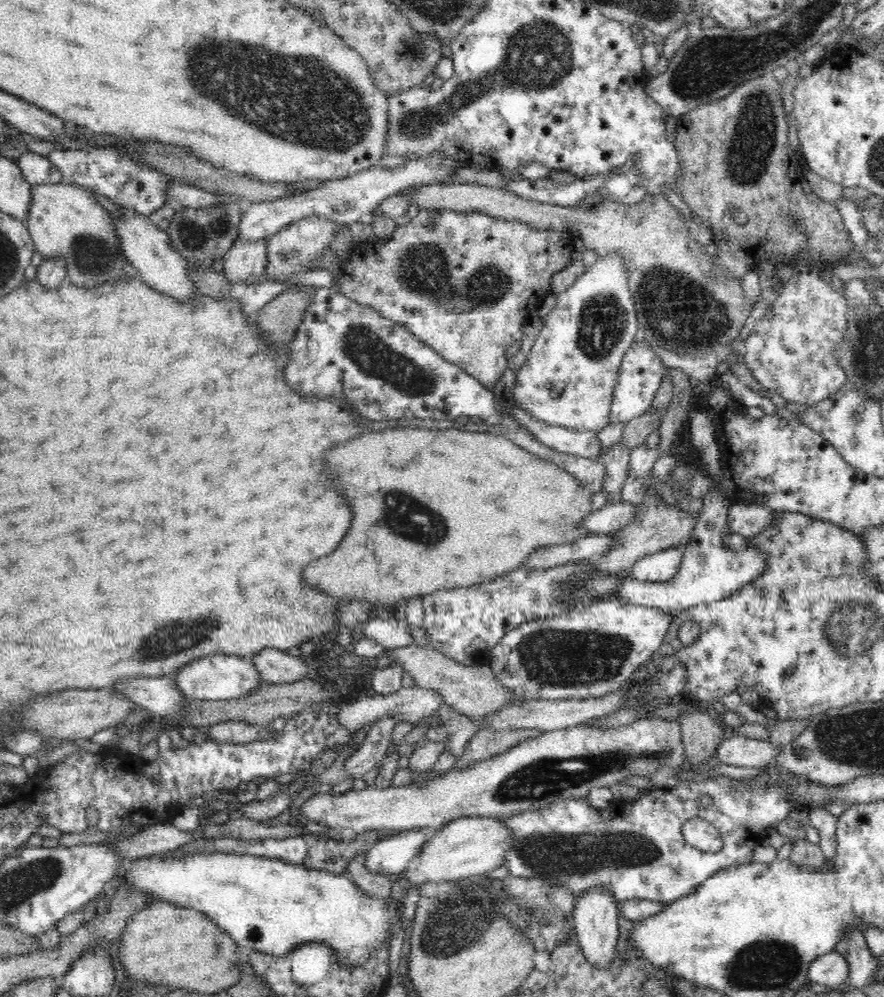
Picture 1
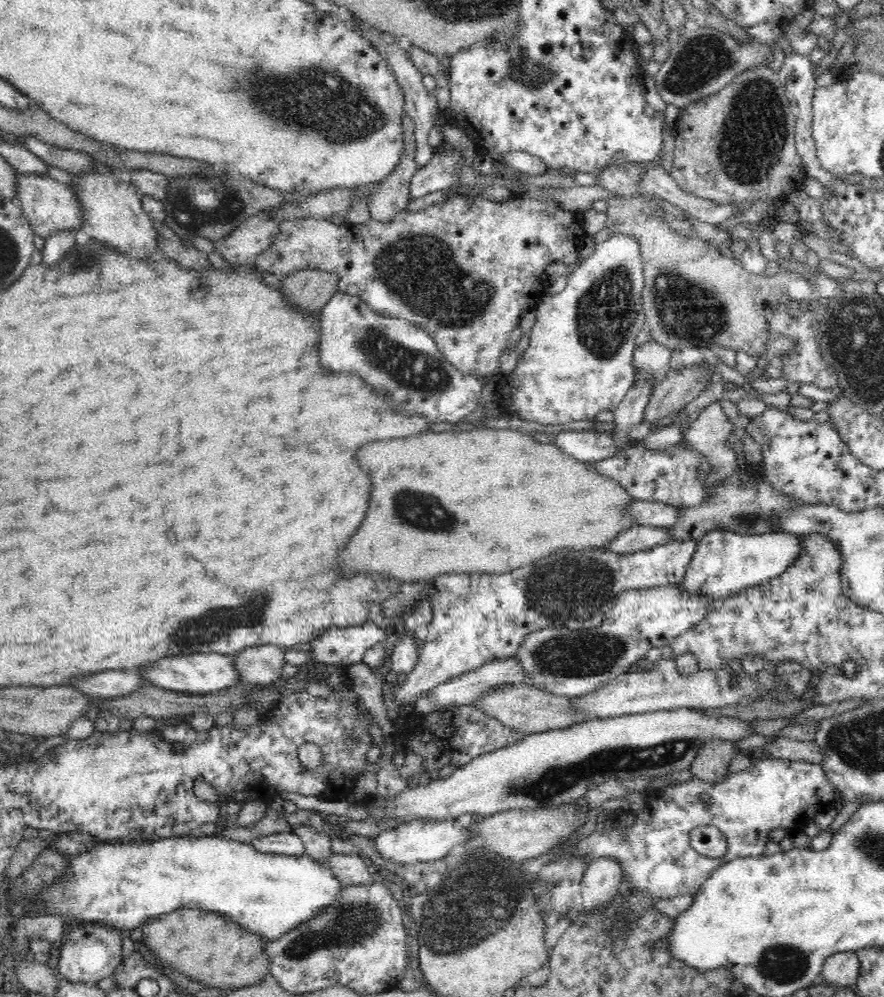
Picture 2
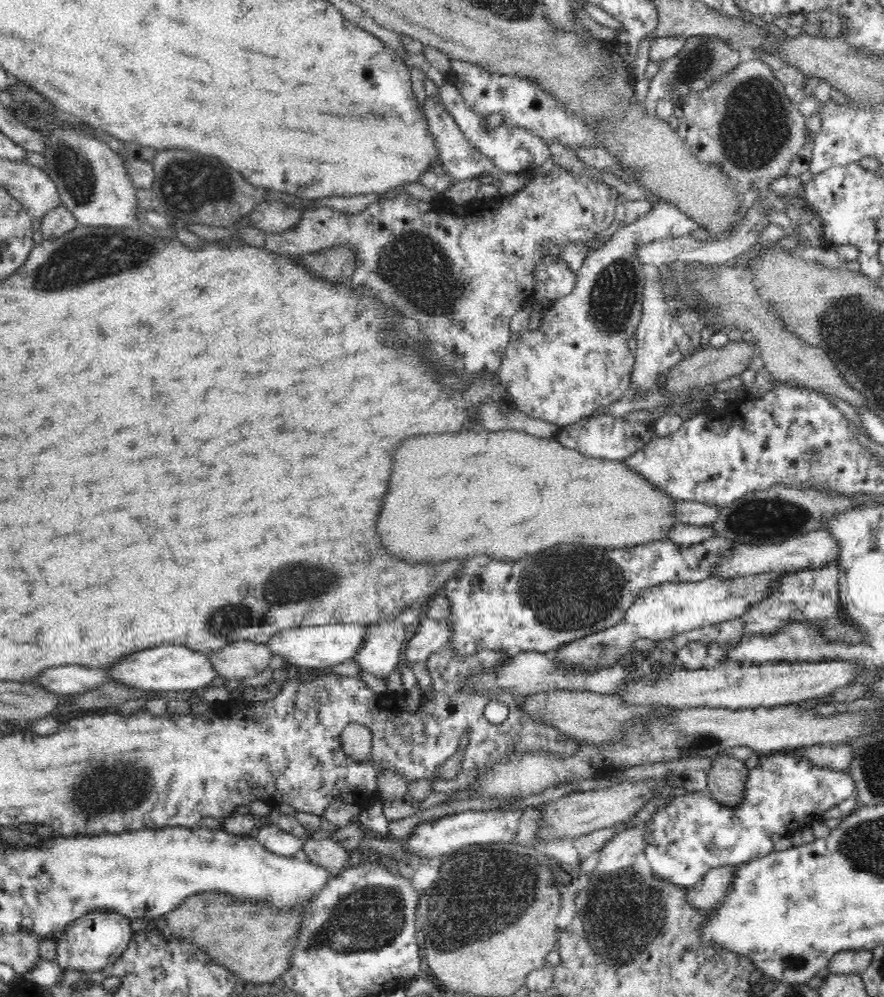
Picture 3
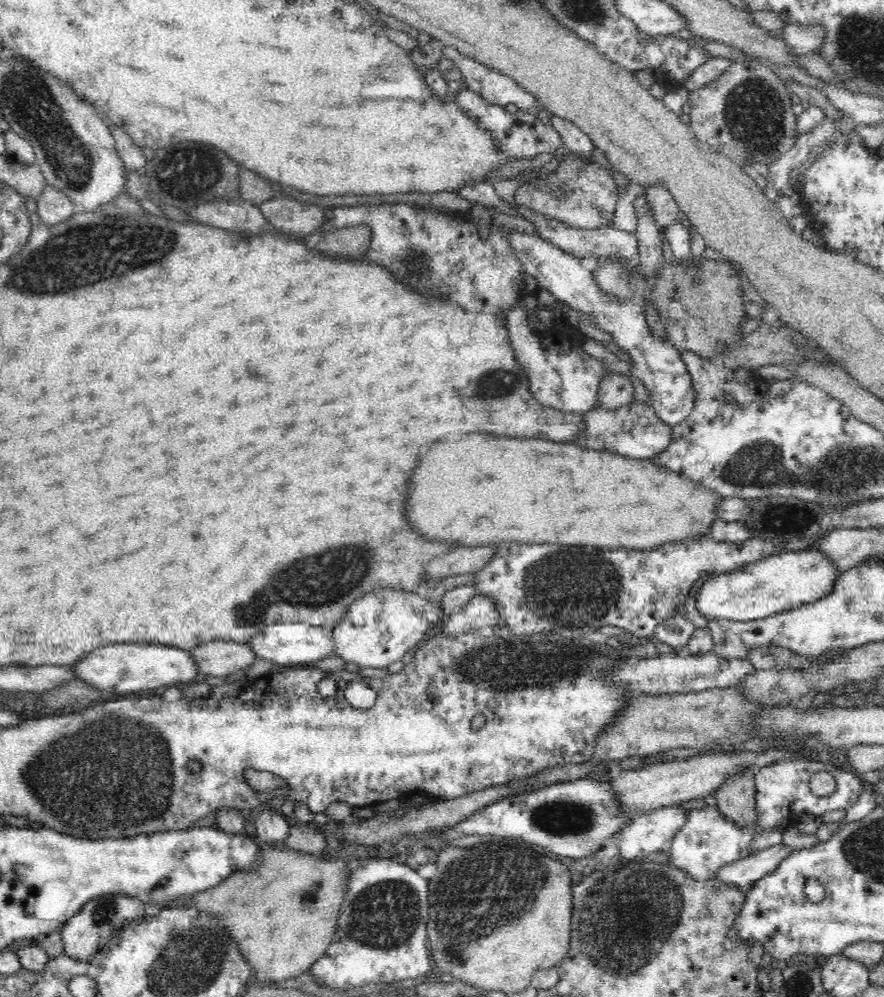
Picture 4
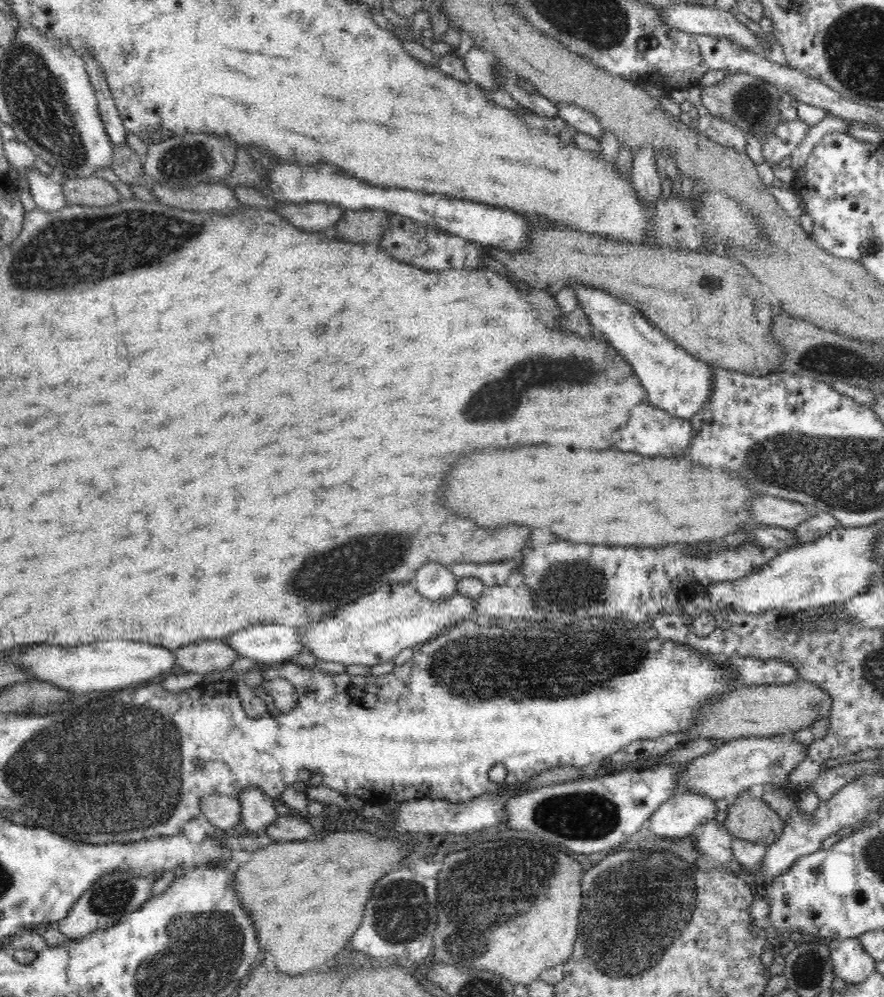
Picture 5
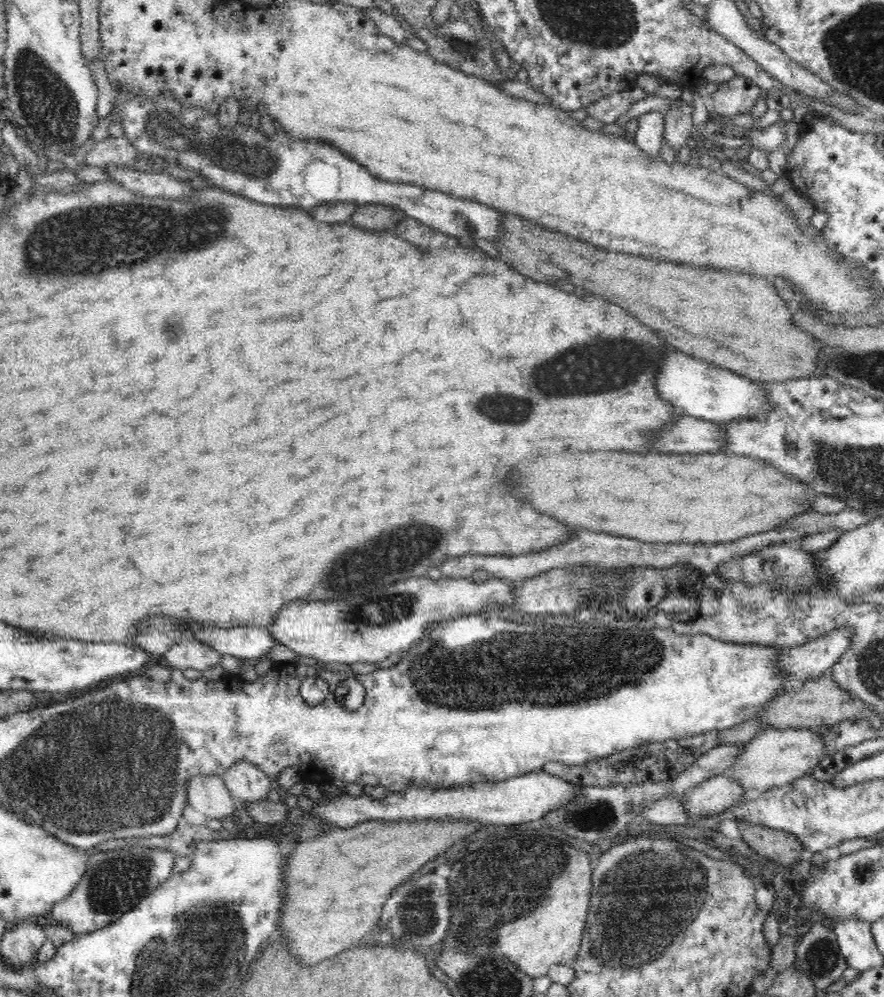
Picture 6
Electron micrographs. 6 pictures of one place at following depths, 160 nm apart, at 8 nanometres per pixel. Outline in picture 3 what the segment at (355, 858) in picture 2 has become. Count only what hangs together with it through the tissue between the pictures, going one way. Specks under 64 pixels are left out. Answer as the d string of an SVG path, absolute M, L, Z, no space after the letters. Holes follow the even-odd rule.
M327 836L307 839L302 854L314 864L323 866L330 877L341 875L353 864L350 862L350 851Z

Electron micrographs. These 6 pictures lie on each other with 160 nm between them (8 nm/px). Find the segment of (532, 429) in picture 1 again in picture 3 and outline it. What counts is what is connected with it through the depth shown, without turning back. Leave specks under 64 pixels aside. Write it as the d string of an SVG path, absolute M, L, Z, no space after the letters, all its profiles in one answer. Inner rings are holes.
M599 415L593 418L580 419L574 424L561 428L555 435L560 444L569 449L577 450L584 456L622 461L634 452L646 446L655 436L653 423L628 423L621 418L610 415Z

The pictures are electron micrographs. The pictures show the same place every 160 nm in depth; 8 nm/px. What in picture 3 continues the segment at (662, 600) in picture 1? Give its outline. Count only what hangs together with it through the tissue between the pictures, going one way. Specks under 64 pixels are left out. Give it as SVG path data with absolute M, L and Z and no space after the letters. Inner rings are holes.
M823 530L811 531L796 537L785 539L782 543L765 543L764 545L734 543L715 563L710 576L716 579L730 577L758 576L762 574L797 573L805 569L818 569L827 563L839 560L839 547L830 533Z

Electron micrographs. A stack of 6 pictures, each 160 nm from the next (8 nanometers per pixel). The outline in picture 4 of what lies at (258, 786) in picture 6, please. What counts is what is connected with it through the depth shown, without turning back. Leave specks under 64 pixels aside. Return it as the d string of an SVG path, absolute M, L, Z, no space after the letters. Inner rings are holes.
M264 810L255 818L256 840L265 847L270 844L277 847L284 846L291 825L292 823L288 822L281 812Z

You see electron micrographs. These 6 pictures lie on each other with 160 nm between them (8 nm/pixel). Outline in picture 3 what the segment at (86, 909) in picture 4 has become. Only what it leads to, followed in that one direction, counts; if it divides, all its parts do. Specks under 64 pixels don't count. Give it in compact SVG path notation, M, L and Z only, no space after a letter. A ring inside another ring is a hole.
M108 911L91 912L75 920L63 934L55 937L55 962L63 971L102 970L114 964L126 952L133 935L128 917Z

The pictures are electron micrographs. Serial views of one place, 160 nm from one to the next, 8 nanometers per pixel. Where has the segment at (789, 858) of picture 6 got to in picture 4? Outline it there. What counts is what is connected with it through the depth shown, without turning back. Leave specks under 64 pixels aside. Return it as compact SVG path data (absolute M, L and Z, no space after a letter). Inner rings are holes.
M752 764L728 774L724 785L714 792L720 813L740 826L752 824L756 820L755 794L755 771Z

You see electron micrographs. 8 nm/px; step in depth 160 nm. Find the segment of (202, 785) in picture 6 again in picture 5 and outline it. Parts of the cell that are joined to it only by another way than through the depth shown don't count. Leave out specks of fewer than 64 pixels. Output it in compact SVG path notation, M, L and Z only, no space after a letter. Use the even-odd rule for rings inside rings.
M210 795L202 799L202 813L216 828L232 832L242 817L241 802L228 795Z

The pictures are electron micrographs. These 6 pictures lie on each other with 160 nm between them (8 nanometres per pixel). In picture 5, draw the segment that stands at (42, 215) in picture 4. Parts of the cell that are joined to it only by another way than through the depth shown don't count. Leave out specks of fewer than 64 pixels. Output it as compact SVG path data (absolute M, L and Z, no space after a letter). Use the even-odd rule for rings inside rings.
M32 167L28 172L30 194L35 201L36 209L48 213L62 210L68 202L64 188L52 175L45 175Z

